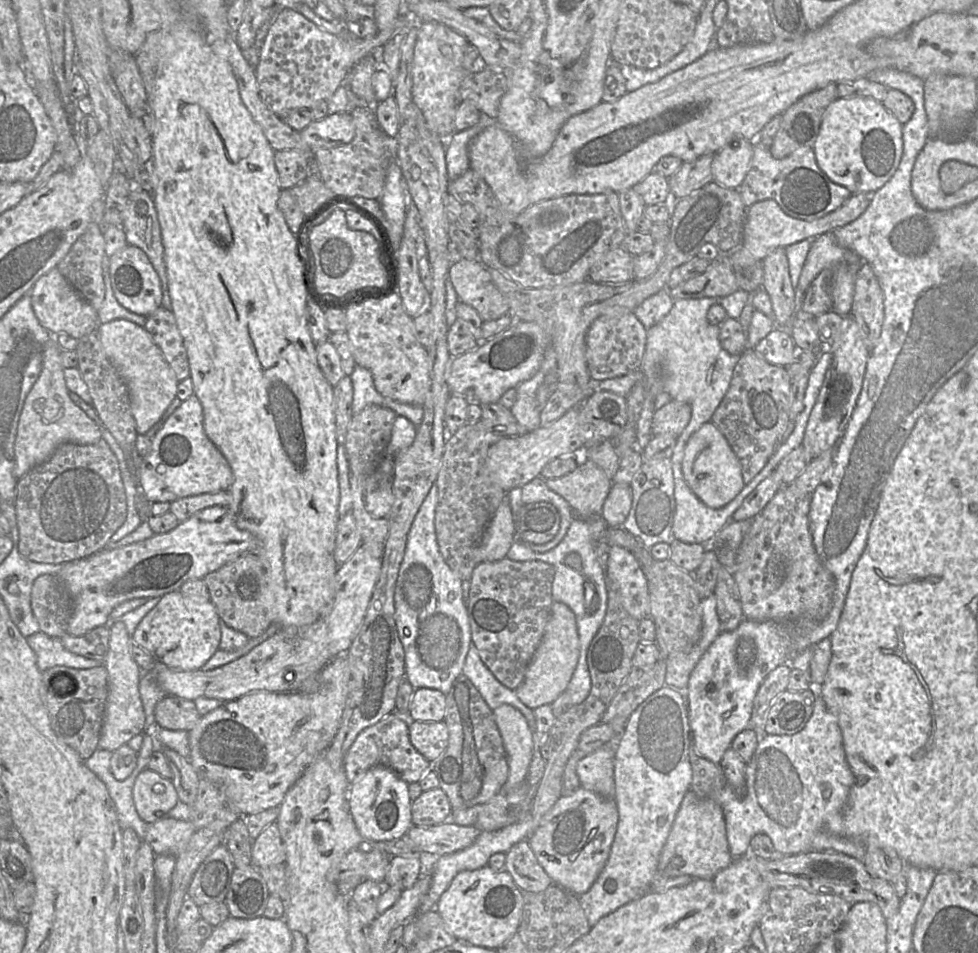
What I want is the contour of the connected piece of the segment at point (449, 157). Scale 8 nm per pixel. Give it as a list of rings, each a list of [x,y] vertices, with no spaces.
[[[483,116],[481,121],[473,127],[454,132],[446,141],[446,166],[447,175],[450,180],[454,180],[461,176],[469,169],[468,148],[471,141],[480,134],[492,120],[488,120]]]

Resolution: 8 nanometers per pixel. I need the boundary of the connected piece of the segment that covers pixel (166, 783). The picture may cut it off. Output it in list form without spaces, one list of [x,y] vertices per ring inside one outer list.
[[[146,768],[134,782],[133,801],[140,818],[152,824],[167,816],[179,798],[171,780]]]

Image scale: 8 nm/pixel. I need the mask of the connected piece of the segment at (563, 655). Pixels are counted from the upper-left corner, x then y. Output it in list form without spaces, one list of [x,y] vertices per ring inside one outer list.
[[[554,601],[543,638],[526,669],[523,682],[515,689],[519,700],[532,710],[550,705],[566,690],[579,655],[580,640],[575,614],[566,604]]]

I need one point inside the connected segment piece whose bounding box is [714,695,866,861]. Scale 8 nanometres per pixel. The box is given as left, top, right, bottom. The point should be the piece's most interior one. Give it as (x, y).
(797, 785)

